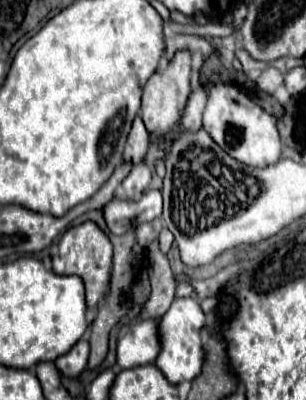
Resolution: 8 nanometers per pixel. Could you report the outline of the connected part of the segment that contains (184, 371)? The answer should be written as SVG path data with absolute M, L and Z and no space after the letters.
M175 298L167 314L159 320L159 336L161 336L161 354L155 360L155 366L163 372L163 376L171 384L181 384L181 382L193 382L205 364L205 350L201 336L205 332L207 318L197 300L193 298Z

